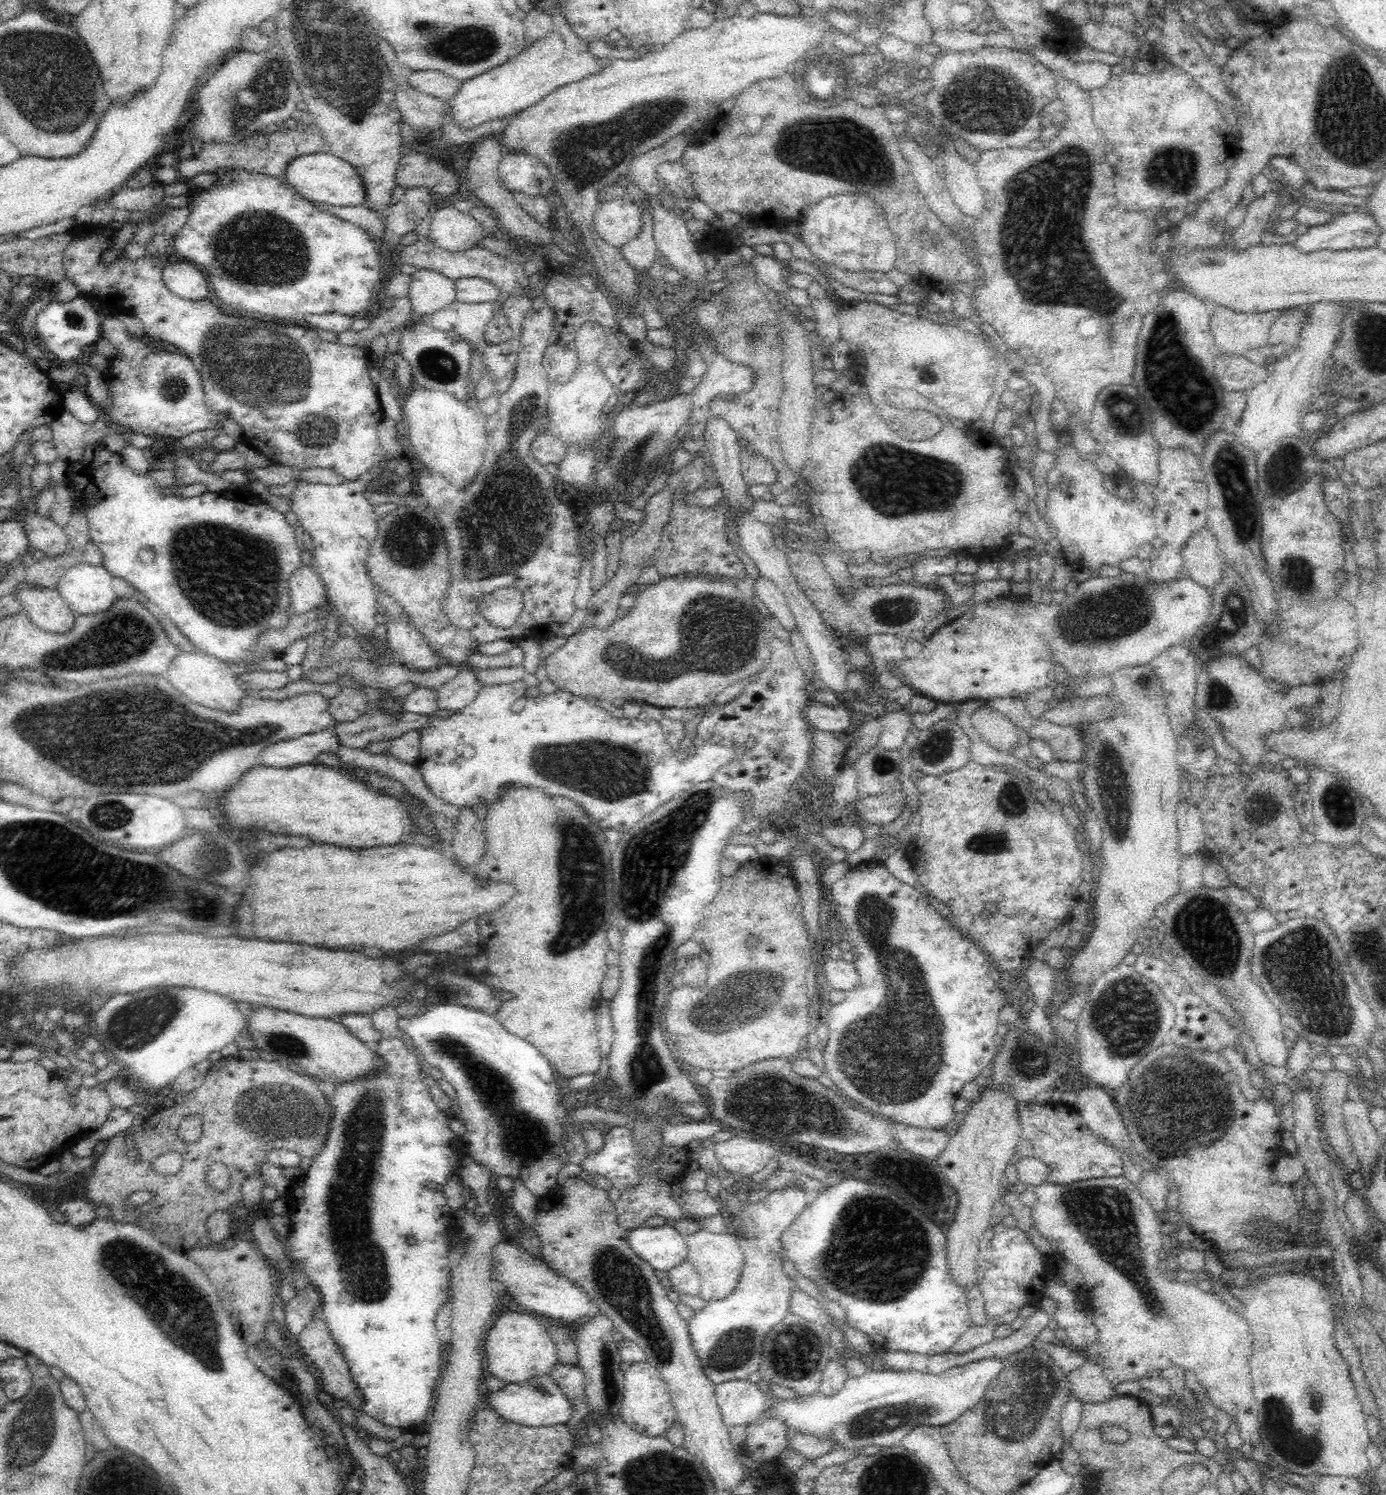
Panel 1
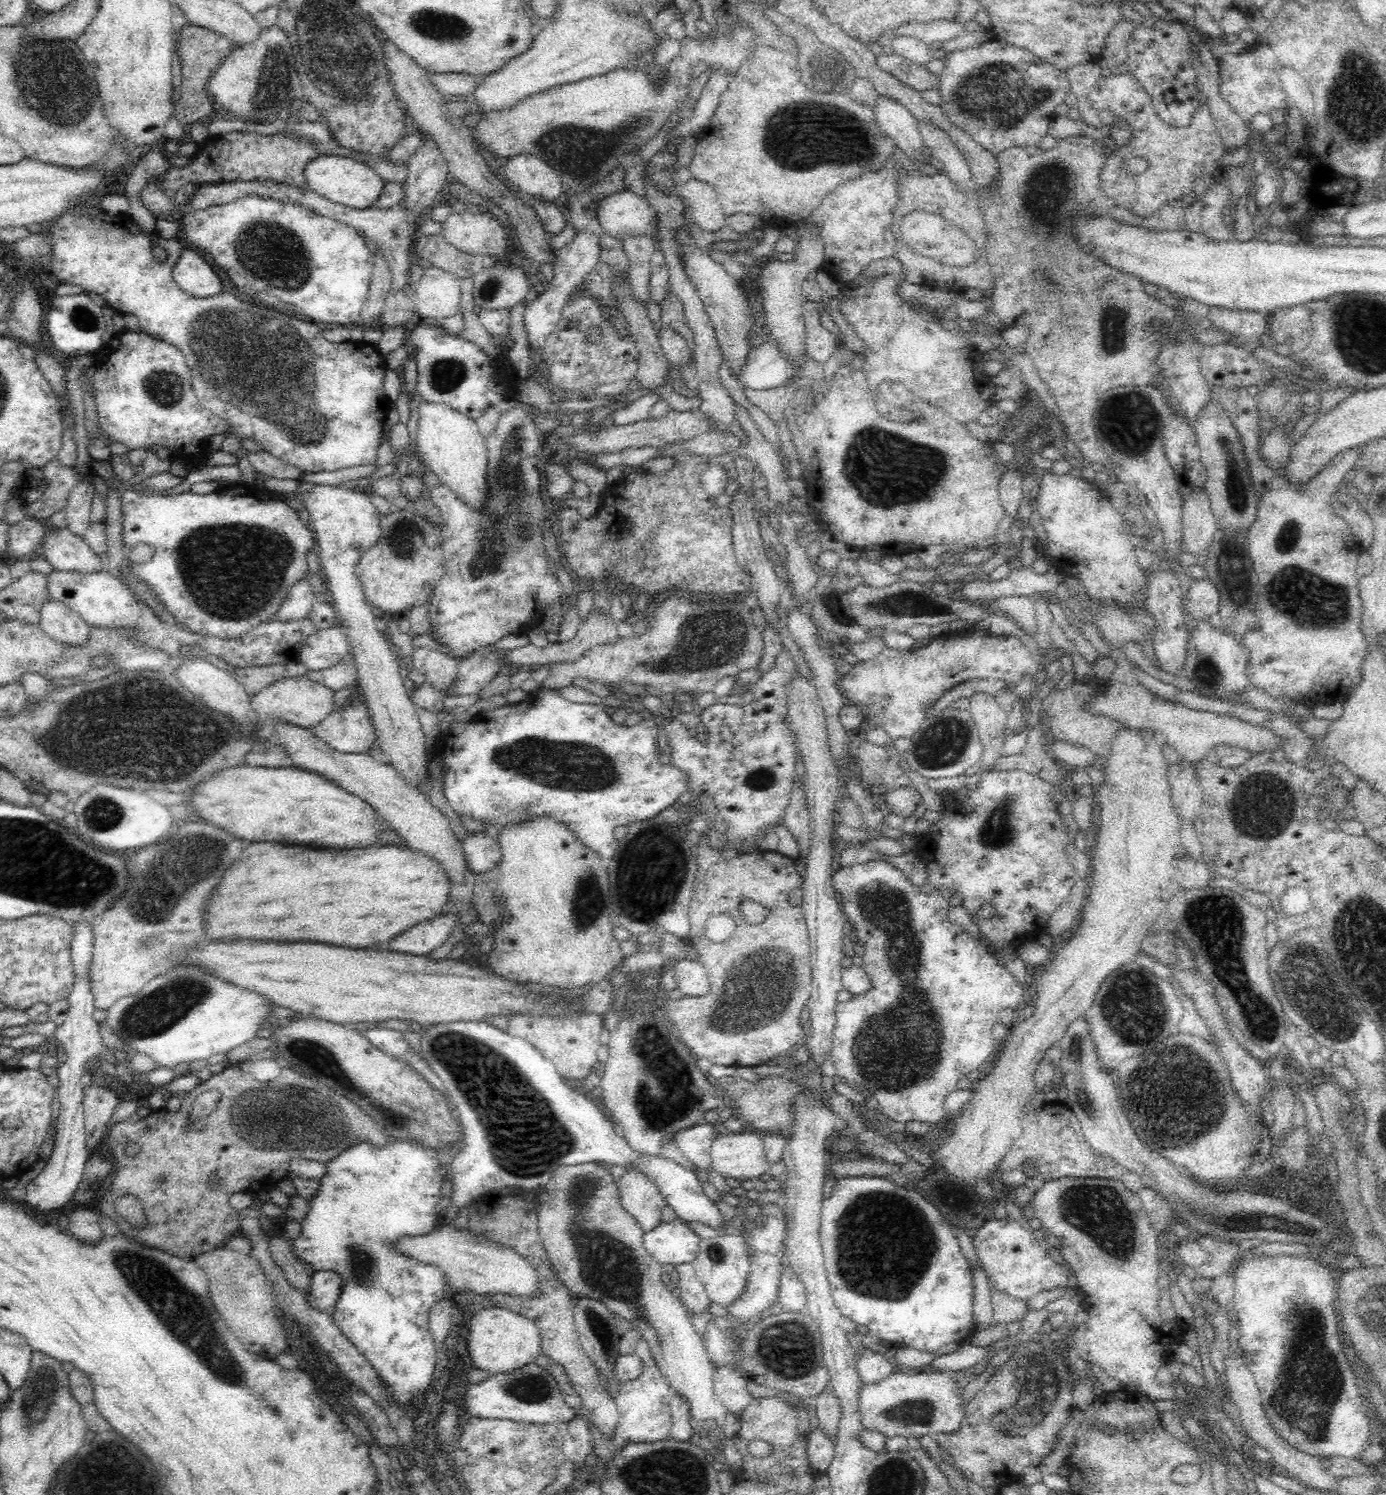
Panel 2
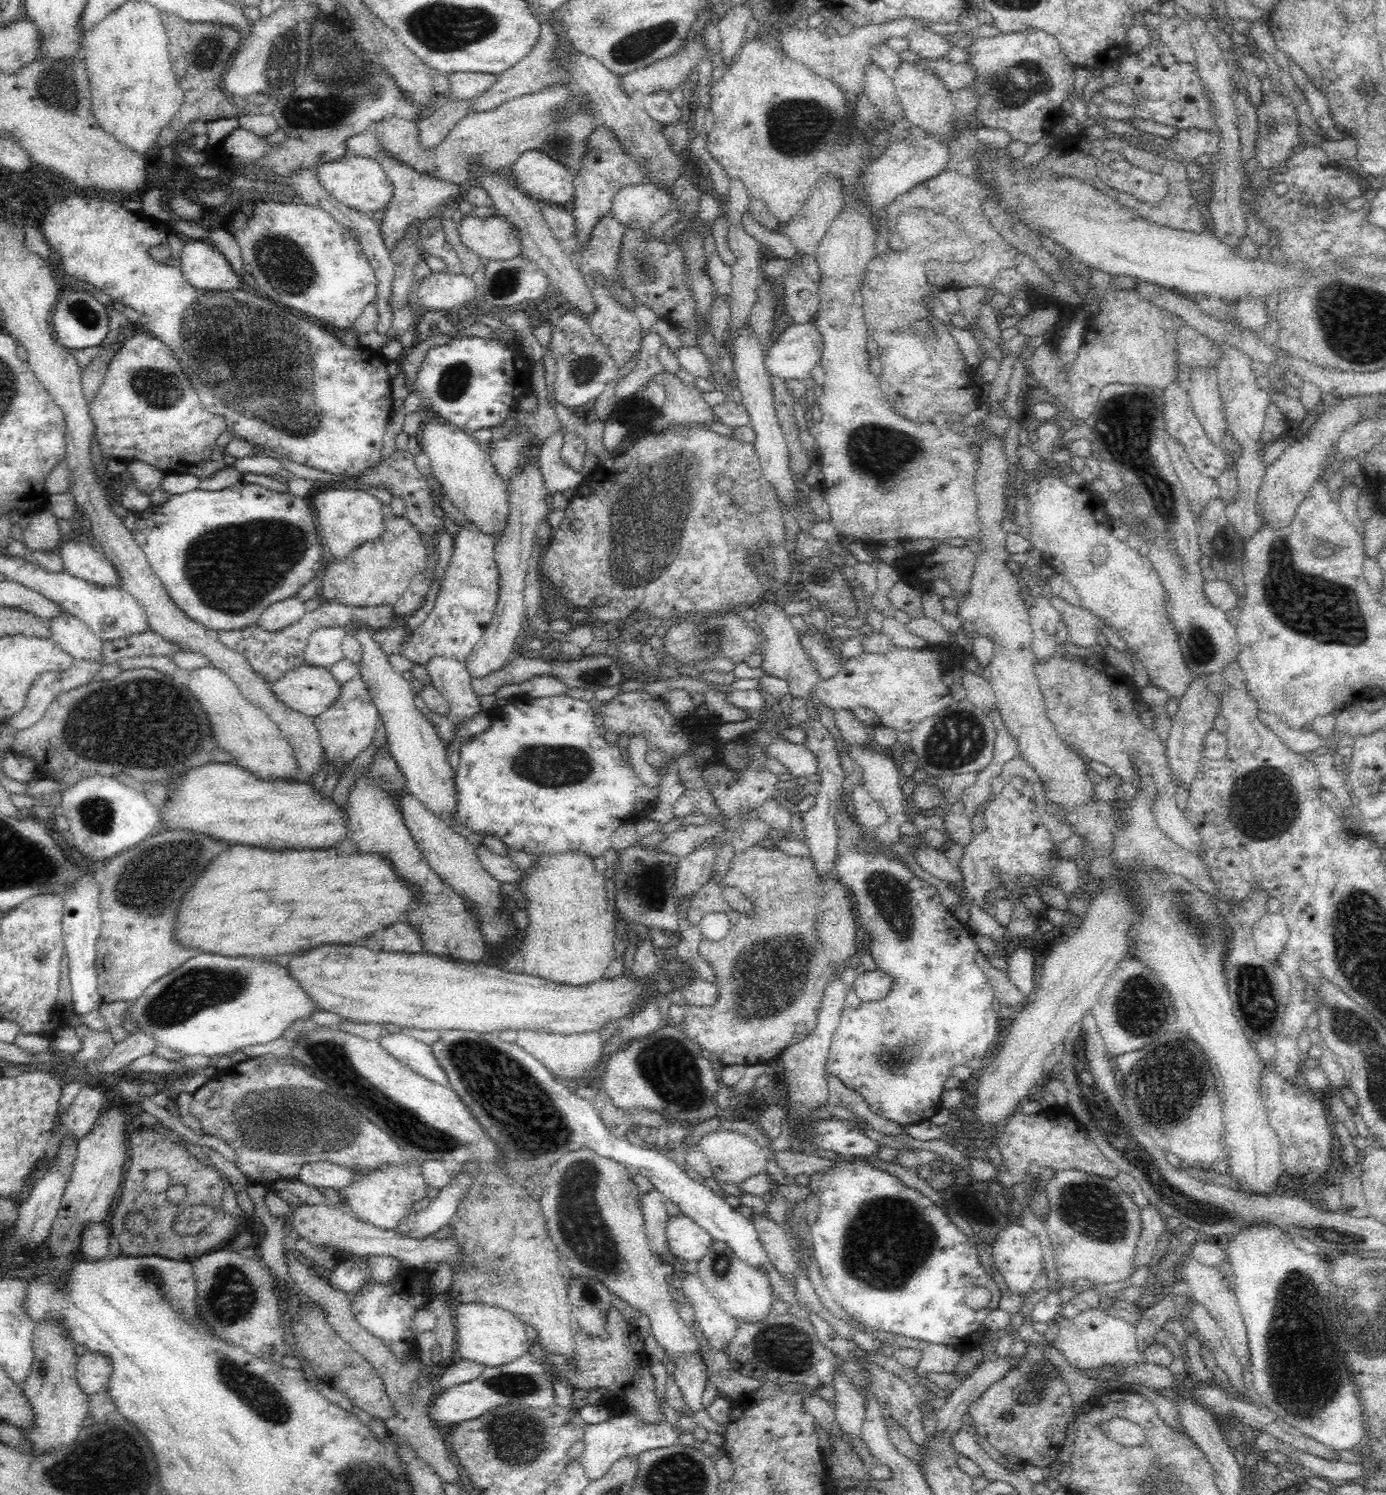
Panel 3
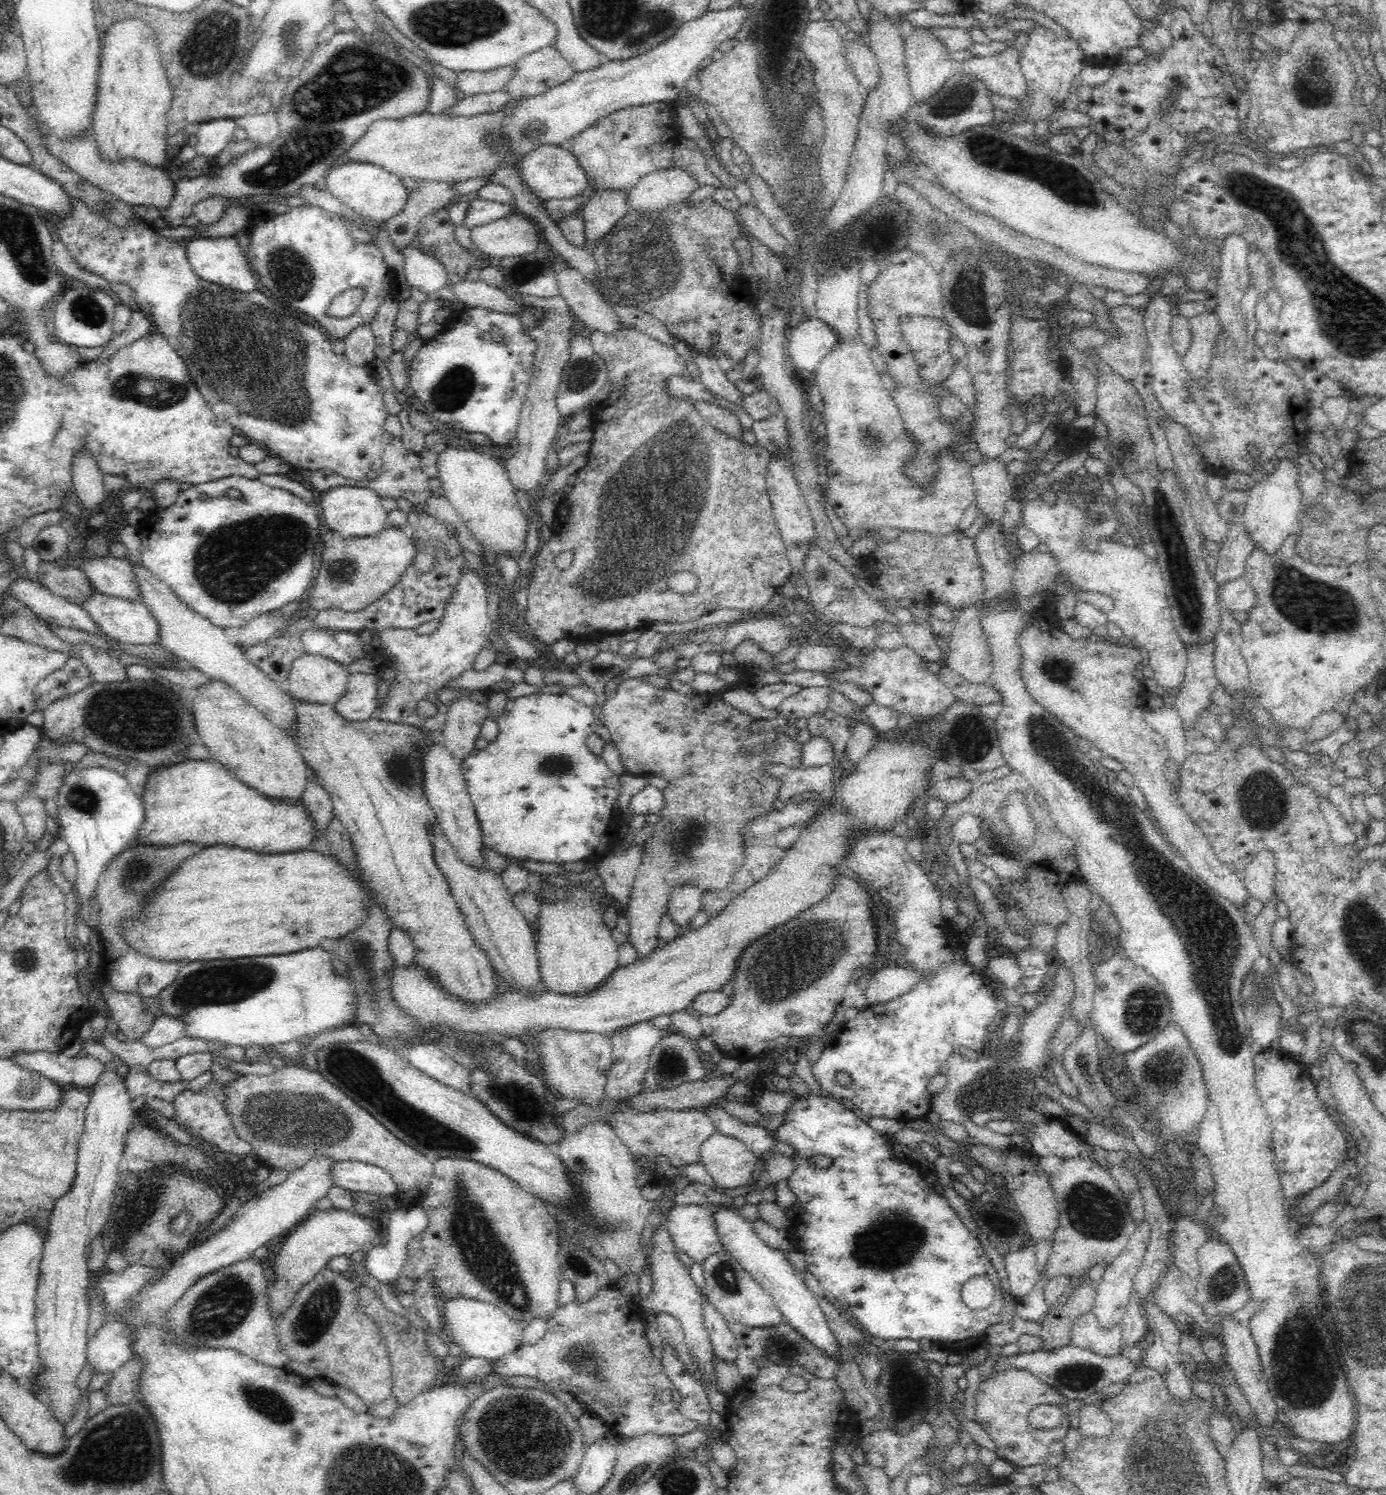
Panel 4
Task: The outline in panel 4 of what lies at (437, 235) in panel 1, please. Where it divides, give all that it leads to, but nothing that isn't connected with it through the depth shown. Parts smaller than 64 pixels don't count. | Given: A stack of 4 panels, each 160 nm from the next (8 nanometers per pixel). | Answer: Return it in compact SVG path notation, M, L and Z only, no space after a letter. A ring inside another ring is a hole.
M517 213L471 228L470 238L480 257L494 259L534 252L542 239L538 227Z

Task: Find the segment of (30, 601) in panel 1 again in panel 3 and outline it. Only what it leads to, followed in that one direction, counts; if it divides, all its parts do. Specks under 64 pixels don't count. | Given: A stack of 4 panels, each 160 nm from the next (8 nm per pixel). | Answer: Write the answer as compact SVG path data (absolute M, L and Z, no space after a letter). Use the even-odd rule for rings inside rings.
M64 611L64 614L54 616L54 618L50 618L50 620L45 621L45 623L48 629L50 629L51 640L65 653L70 654L70 656L84 660L98 660L98 658L102 656L104 641L97 638L88 626L73 614Z

